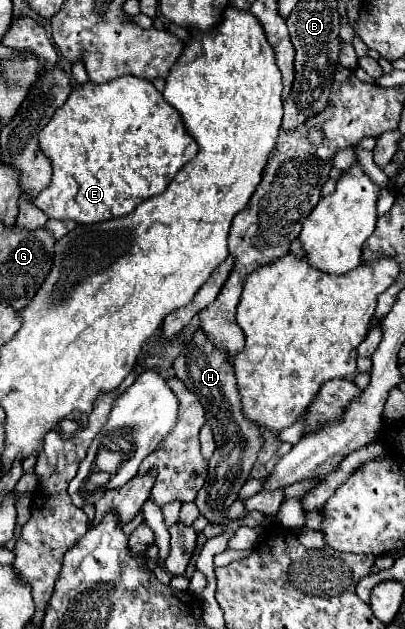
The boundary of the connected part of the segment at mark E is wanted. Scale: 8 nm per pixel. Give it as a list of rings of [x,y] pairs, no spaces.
[[[122,75],[110,83],[104,83],[104,85],[96,85],[92,81],[84,83],[84,85],[76,85],[70,93],[70,97],[66,99],[66,103],[54,113],[54,117],[50,119],[50,123],[40,131],[40,149],[42,153],[50,159],[52,163],[52,169],[54,169],[54,175],[52,175],[52,183],[34,199],[34,205],[44,211],[50,219],[72,219],[76,223],[100,223],[100,221],[108,221],[108,219],[114,219],[114,217],[124,217],[128,215],[132,209],[136,209],[136,205],[140,205],[142,201],[146,201],[148,197],[154,197],[154,195],[160,195],[168,183],[174,179],[174,175],[188,163],[196,157],[198,153],[198,147],[196,147],[196,141],[190,137],[190,133],[186,131],[184,123],[182,123],[182,117],[178,115],[178,111],[168,105],[162,97],[160,91],[156,91],[156,87],[146,81],[146,79],[138,79],[134,75]]]

